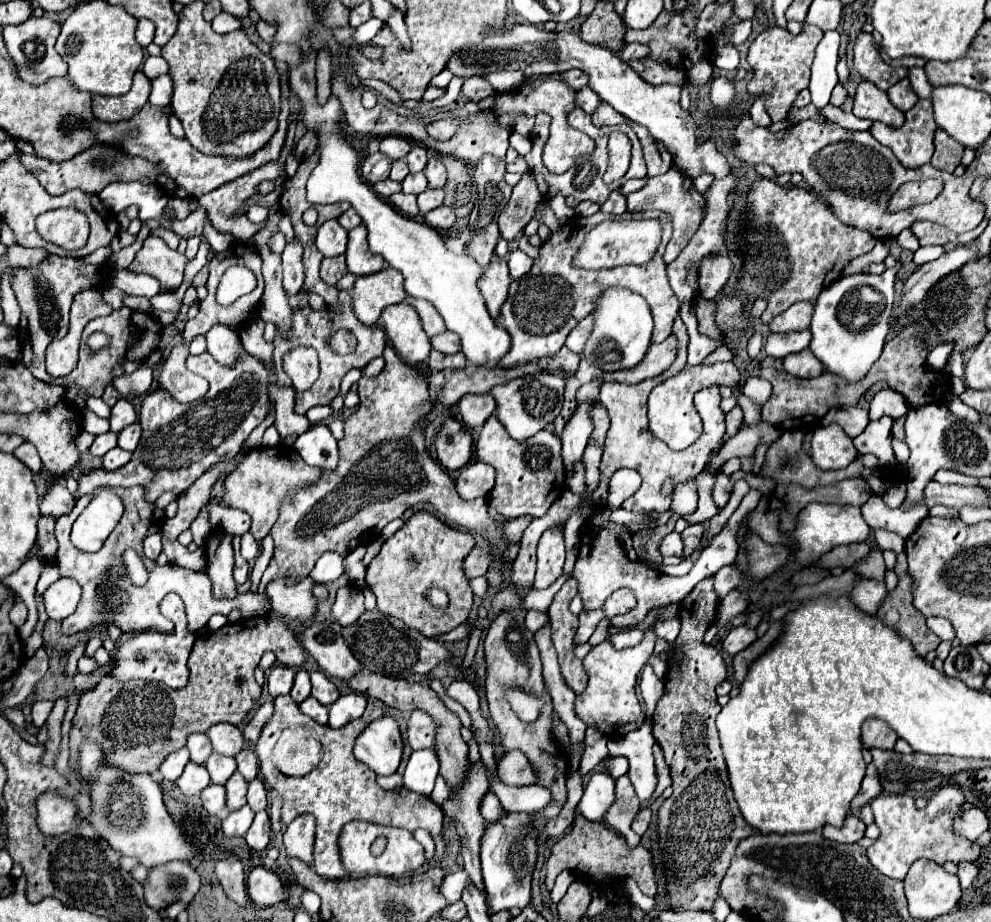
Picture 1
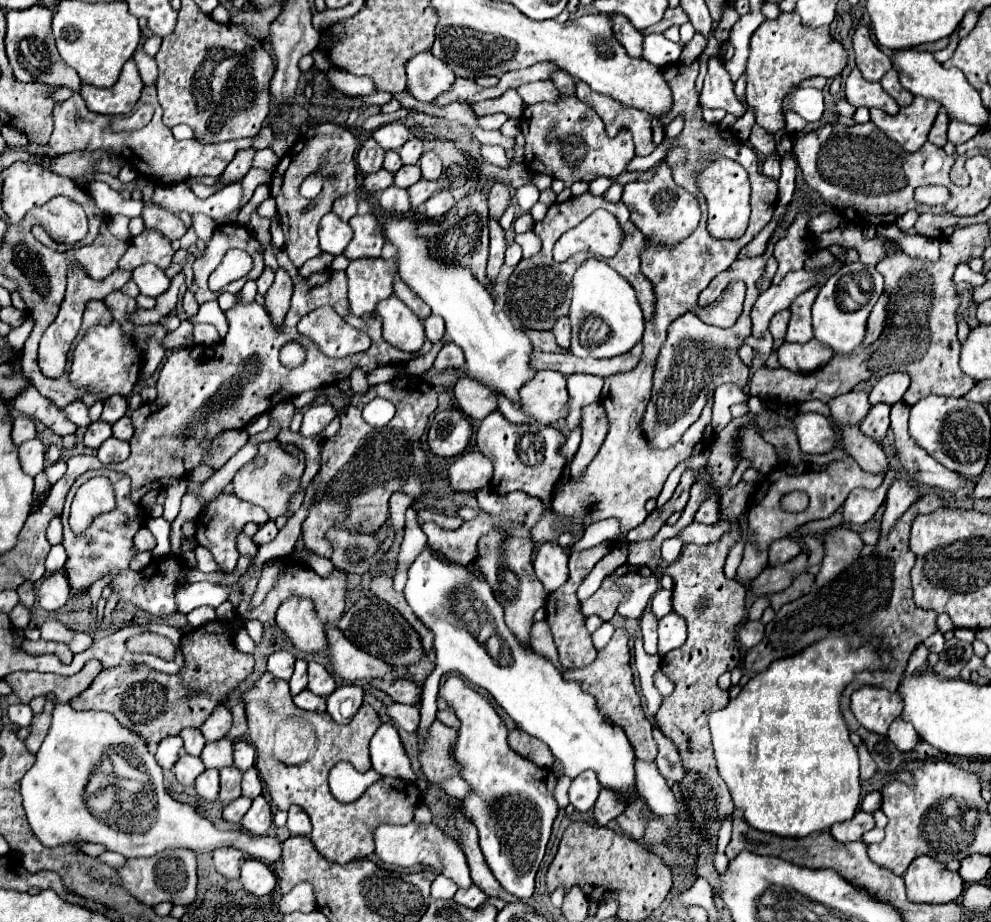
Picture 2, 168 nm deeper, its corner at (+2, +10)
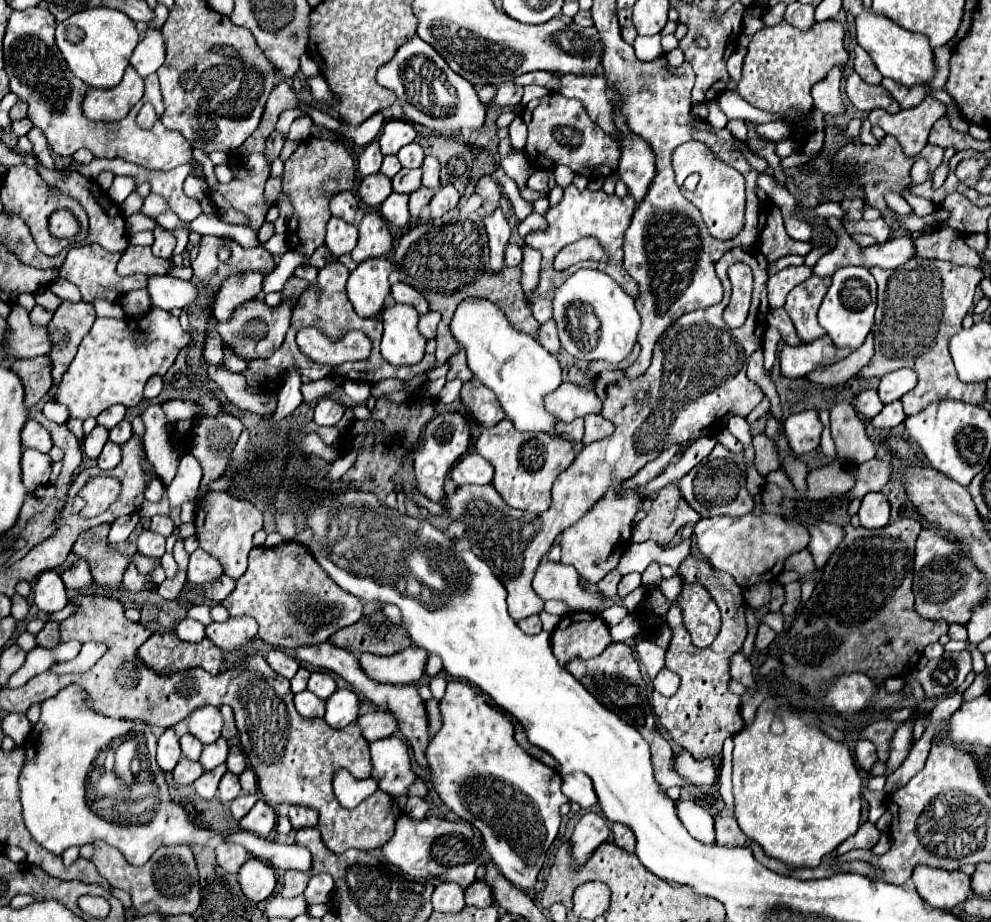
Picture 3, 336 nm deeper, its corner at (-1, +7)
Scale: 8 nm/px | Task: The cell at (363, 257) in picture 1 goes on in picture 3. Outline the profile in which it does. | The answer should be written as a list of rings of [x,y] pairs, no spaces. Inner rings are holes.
[[[377,211],[365,213],[365,217],[359,225],[357,247],[351,253],[353,259],[357,263],[361,263],[371,257],[383,257],[391,251],[391,247],[393,247],[393,237],[391,237],[383,217]]]

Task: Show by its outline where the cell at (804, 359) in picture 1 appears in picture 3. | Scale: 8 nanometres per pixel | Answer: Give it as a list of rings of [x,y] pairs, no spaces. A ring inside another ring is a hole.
[[[825,335],[817,341],[803,343],[799,347],[785,345],[781,351],[781,375],[791,379],[805,377],[815,365],[831,365],[845,359],[851,349],[837,349],[831,339]]]

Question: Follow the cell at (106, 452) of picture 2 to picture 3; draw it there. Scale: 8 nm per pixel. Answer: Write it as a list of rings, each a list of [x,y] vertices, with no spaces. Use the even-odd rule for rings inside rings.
[[[107,441],[97,461],[99,461],[99,463],[97,463],[99,469],[103,469],[103,471],[117,467],[119,461],[121,461],[121,447],[115,445],[115,443],[111,443],[111,441]]]

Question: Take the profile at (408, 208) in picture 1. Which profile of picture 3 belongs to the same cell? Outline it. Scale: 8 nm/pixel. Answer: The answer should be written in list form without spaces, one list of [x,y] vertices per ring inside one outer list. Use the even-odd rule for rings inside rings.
[[[391,193],[391,197],[387,201],[383,201],[383,205],[381,205],[383,219],[389,221],[389,223],[393,223],[393,225],[397,225],[397,227],[405,227],[407,219],[409,219],[407,199],[409,199],[409,195]]]

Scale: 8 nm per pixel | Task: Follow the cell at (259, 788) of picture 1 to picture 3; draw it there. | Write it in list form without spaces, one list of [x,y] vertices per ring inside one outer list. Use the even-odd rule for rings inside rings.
[[[247,767],[241,775],[239,775],[239,781],[241,781],[241,789],[243,793],[257,793],[257,779],[255,779],[255,773]]]

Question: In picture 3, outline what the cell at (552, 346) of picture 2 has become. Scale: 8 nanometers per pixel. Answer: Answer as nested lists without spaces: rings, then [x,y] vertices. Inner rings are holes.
[[[469,215],[465,221],[451,221],[451,223],[425,223],[425,225],[417,225],[411,231],[407,231],[401,239],[399,245],[395,249],[395,257],[393,257],[393,265],[399,271],[399,281],[419,289],[423,293],[423,297],[429,301],[429,309],[439,311],[443,315],[439,327],[437,327],[437,365],[443,365],[451,355],[455,355],[459,351],[459,343],[455,341],[455,337],[451,335],[449,323],[451,323],[451,315],[455,313],[455,307],[459,307],[463,297],[477,297],[477,299],[489,299],[491,303],[495,303],[499,307],[499,311],[503,311],[511,323],[511,327],[515,327],[517,331],[529,333],[535,337],[539,323],[533,319],[531,315],[531,307],[527,307],[525,295],[521,291],[519,285],[519,277],[521,277],[521,267],[503,267],[501,271],[491,271],[487,267],[489,263],[489,247],[487,247],[487,233],[483,227],[483,219],[477,215]]]

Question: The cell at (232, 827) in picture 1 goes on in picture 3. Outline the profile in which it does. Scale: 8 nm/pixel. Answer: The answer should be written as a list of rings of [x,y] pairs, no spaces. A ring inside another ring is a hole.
[[[239,795],[239,799],[233,799],[233,803],[231,803],[231,815],[233,815],[233,819],[241,819],[241,817],[245,817],[249,811],[251,811],[251,807],[257,803],[257,795]]]

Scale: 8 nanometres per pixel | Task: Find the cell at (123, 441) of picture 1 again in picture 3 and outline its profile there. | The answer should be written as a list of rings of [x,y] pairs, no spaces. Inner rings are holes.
[[[125,419],[109,431],[109,441],[117,443],[117,445],[123,445],[125,441],[129,441],[129,437],[131,437],[131,423]]]

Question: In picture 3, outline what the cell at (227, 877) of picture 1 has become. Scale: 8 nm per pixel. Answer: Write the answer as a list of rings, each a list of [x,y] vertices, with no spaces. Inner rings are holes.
[[[223,841],[217,847],[217,865],[227,873],[237,873],[247,859],[249,859],[249,853],[241,845],[235,845],[235,843],[231,845]]]

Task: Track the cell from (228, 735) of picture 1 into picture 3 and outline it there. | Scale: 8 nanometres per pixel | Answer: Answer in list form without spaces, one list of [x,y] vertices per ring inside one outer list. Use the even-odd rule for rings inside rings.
[[[201,707],[201,709],[195,709],[187,717],[187,727],[193,737],[197,737],[201,743],[207,745],[207,743],[215,743],[215,739],[219,739],[223,719],[221,719],[221,713],[217,707]]]

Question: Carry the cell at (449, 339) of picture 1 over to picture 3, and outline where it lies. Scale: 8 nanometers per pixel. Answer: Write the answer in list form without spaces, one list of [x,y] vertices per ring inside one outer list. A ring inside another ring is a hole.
[[[429,311],[427,315],[421,315],[421,317],[419,317],[419,333],[421,333],[425,339],[433,339],[439,321],[441,321],[441,315],[439,315],[437,311]]]

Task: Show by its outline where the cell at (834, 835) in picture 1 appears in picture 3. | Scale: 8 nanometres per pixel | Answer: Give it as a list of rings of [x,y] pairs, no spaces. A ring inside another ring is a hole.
[[[863,823],[855,835],[851,835],[849,839],[845,839],[845,841],[837,847],[837,855],[843,855],[843,853],[853,851],[853,849],[873,849],[873,847],[877,845],[879,837],[881,837],[881,833],[877,831],[875,825]]]

